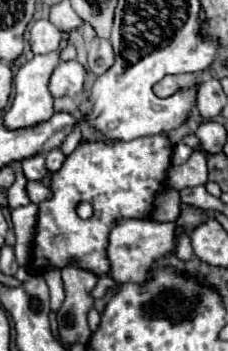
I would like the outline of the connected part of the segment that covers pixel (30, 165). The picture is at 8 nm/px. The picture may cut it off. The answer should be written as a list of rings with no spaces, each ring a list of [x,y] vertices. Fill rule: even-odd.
[[[37,155],[33,159],[25,159],[23,161],[23,173],[29,181],[41,181],[43,177],[47,177],[47,167],[45,167],[45,157]]]

